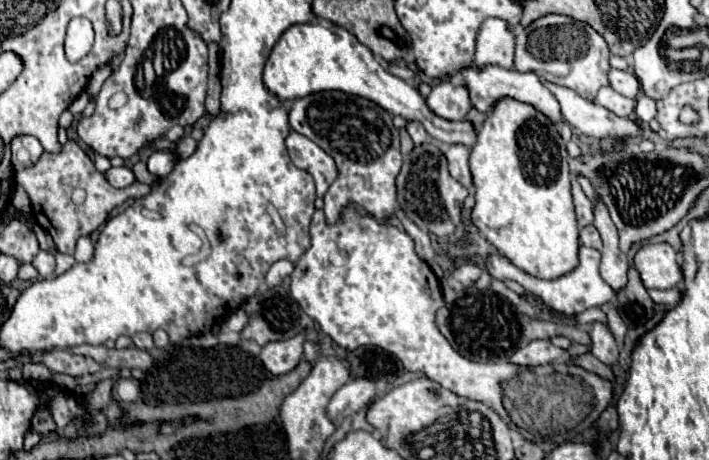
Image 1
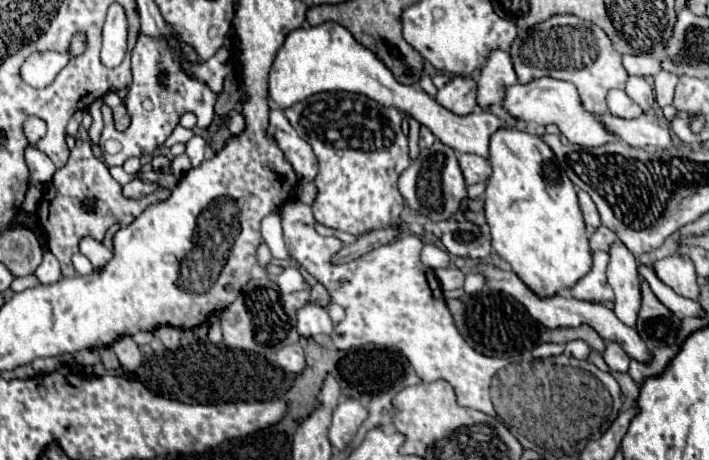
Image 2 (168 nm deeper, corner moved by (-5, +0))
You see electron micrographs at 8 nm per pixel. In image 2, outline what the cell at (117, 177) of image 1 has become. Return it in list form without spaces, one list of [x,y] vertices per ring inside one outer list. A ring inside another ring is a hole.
[[[133,179],[131,183],[123,185],[123,193],[125,197],[141,197],[141,195],[149,195],[155,189],[155,183],[147,183],[143,179]]]

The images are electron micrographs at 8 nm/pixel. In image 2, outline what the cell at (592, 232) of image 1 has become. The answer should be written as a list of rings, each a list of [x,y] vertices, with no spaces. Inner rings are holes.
[[[601,225],[591,237],[589,237],[589,243],[591,243],[591,249],[593,251],[609,251],[609,247],[611,247],[611,243],[617,239],[617,235],[611,231],[611,229],[607,229],[605,225]]]

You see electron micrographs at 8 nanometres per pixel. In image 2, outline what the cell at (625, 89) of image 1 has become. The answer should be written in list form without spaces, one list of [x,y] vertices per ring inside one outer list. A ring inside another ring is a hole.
[[[629,77],[627,85],[625,85],[625,93],[637,103],[641,105],[643,111],[649,111],[655,97],[653,97],[653,87],[643,79],[643,77]]]

